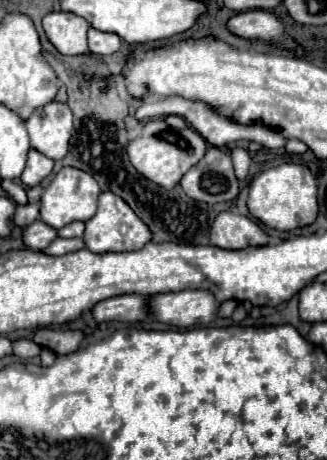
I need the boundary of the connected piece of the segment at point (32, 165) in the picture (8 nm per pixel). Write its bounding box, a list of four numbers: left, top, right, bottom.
[21,150,53,186]

